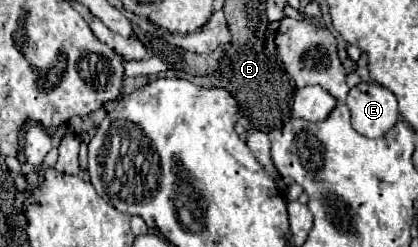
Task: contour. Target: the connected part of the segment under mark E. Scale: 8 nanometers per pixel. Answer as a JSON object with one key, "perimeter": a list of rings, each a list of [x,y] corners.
{"perimeter":[[[361,82],[347,96],[353,128],[367,138],[383,136],[399,120],[397,98],[381,84]]]}

